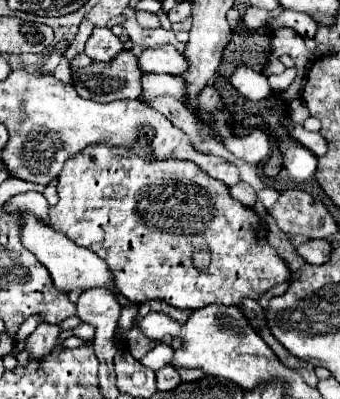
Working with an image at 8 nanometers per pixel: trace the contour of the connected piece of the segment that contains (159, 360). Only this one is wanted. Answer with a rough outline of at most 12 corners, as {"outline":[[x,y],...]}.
{"outline":[[159,343],[141,359],[145,367],[157,371],[173,359],[169,345]]}

